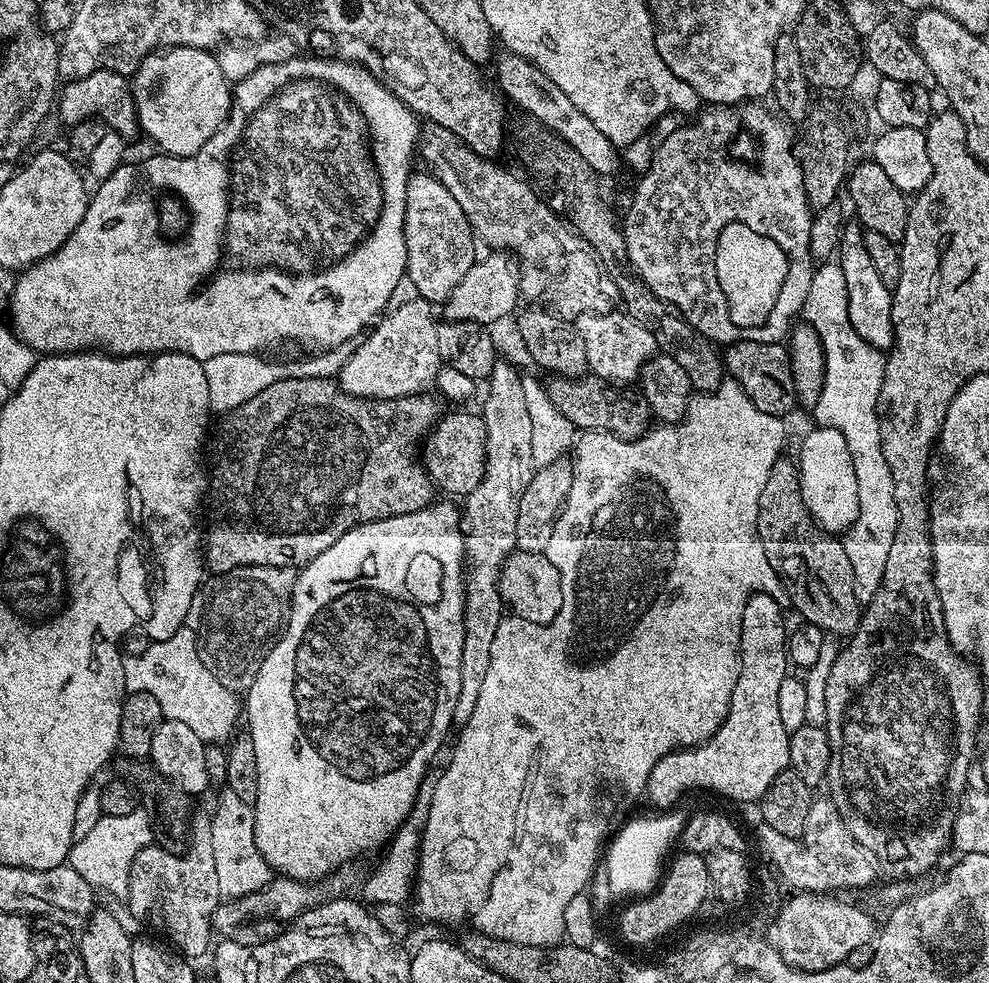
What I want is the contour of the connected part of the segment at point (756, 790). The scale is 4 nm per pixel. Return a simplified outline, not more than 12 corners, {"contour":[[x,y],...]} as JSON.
{"contour":[[775,595],[742,610],[720,729],[648,776],[657,809],[687,788],[759,801],[789,767],[780,691],[789,625]]}

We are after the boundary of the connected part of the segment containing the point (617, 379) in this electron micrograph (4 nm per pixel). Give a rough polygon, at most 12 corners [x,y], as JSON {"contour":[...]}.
{"contour":[[620,310],[577,316],[588,372],[635,381],[658,352],[654,334]]}

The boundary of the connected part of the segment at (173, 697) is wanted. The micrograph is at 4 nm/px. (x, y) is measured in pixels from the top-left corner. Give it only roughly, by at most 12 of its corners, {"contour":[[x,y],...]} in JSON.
{"contour":[[191,627],[124,661],[205,742],[237,731],[242,700],[204,665]]}

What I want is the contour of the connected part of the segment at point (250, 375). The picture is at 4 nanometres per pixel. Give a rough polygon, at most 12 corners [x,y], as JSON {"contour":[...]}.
{"contour":[[348,341],[304,360],[257,353],[203,361],[209,407],[223,414],[276,381],[328,378],[352,356]]}

